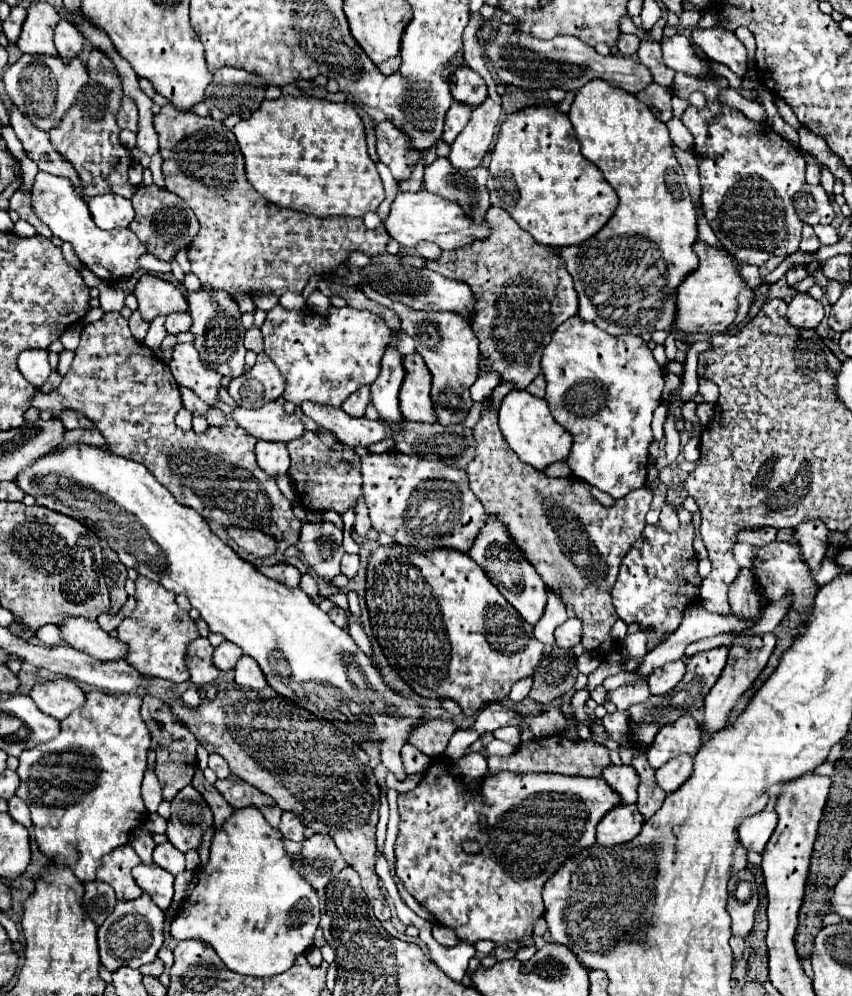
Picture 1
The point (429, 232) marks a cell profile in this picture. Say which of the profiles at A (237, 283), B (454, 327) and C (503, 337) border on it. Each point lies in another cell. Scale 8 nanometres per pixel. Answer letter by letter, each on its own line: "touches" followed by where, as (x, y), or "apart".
A: touches (386, 231)
B: apart
C: touches (472, 240)

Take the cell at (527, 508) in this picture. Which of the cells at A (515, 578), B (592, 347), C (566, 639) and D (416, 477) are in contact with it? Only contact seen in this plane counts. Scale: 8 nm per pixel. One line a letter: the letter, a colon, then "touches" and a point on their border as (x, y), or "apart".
A: touches (519, 547)
B: touches (578, 478)
C: touches (581, 624)
D: touches (473, 492)

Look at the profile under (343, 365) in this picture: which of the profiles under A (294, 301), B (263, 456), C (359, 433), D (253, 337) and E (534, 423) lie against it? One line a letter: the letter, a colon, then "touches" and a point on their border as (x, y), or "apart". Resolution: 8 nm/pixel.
A: touches (293, 309)
B: apart
C: touches (320, 404)
D: touches (262, 339)
E: apart

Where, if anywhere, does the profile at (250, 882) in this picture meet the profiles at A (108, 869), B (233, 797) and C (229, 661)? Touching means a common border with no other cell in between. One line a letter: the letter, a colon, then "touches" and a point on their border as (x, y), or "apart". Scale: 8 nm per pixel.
A: apart
B: touches (259, 812)
C: apart

